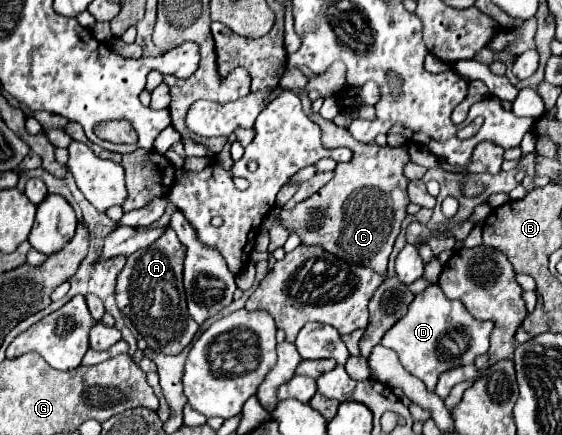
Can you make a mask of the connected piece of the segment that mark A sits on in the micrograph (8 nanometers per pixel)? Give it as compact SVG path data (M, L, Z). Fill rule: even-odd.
M167 228L157 242L145 250L131 254L121 276L117 278L115 298L119 310L131 318L133 326L145 338L147 346L161 354L181 352L199 330L197 322L187 312L183 290L183 258L185 250L181 248L177 234L173 228Z

